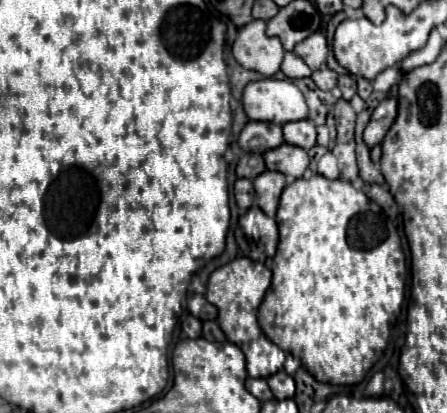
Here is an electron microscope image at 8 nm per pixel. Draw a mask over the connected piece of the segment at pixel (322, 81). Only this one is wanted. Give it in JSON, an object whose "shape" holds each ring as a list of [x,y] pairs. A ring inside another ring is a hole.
{"shape":[[[322,67],[322,69],[314,71],[310,77],[322,91],[332,91],[336,87],[336,83],[338,83],[338,75],[328,67]]]}

